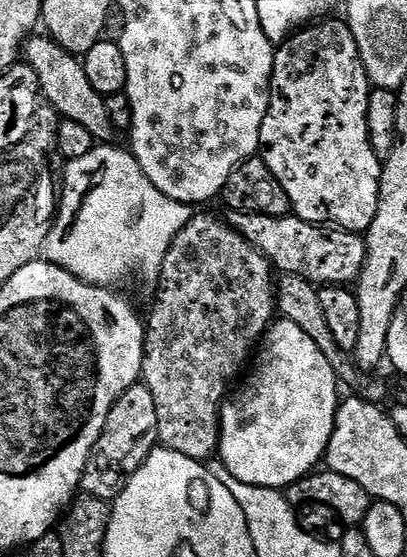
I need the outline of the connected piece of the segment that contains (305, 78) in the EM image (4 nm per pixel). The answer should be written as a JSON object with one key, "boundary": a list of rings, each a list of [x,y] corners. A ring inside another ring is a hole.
{"boundary":[[[326,18],[321,22],[311,23],[309,26],[294,33],[283,44],[277,45],[274,53],[274,73],[270,79],[270,105],[268,114],[264,118],[264,126],[260,126],[260,158],[276,174],[280,186],[284,186],[284,194],[288,194],[293,215],[299,216],[309,224],[321,224],[335,228],[345,228],[348,232],[365,233],[372,226],[372,218],[376,218],[378,209],[378,195],[380,194],[380,182],[382,181],[383,161],[378,159],[372,150],[370,141],[370,127],[368,126],[368,98],[372,91],[372,85],[360,58],[360,50],[356,46],[356,38],[352,38],[352,30],[349,23],[341,19]]]}

